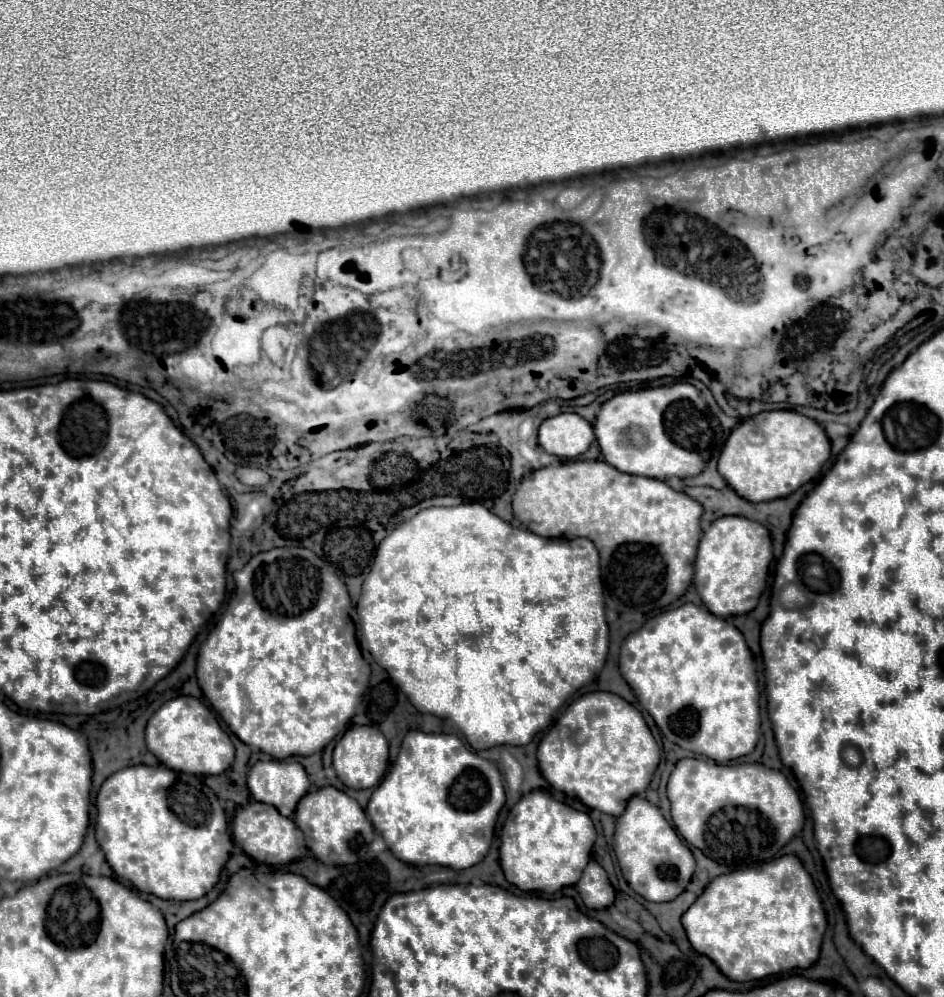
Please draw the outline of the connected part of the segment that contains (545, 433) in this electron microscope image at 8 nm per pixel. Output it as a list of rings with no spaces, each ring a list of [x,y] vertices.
[[[560,413],[548,417],[538,429],[540,447],[550,455],[564,459],[574,459],[582,455],[592,441],[592,425],[578,413]]]

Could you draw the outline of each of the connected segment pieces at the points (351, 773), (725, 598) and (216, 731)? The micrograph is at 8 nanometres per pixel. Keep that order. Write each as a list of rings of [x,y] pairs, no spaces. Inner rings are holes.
[[[352,725],[344,737],[336,743],[332,755],[332,765],[340,781],[350,789],[376,787],[389,763],[388,743],[380,729],[372,725]]]
[[[720,517],[704,531],[694,563],[694,585],[710,613],[718,617],[744,615],[752,611],[764,589],[772,541],[764,525],[746,517]]]
[[[188,695],[166,701],[148,719],[146,747],[166,767],[194,775],[220,775],[234,761],[234,745],[218,725],[216,715],[202,701]]]

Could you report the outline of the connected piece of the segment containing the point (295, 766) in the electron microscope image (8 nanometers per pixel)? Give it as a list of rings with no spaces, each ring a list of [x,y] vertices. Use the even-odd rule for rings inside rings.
[[[258,761],[250,767],[248,789],[260,803],[274,805],[284,817],[292,817],[296,803],[308,793],[310,781],[300,763]]]

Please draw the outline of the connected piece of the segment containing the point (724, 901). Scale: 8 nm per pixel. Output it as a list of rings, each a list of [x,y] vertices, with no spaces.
[[[784,855],[756,869],[732,871],[716,877],[704,893],[682,915],[682,925],[690,945],[716,963],[716,967],[732,981],[752,981],[790,969],[810,967],[820,953],[826,917],[816,887],[796,855]]]

